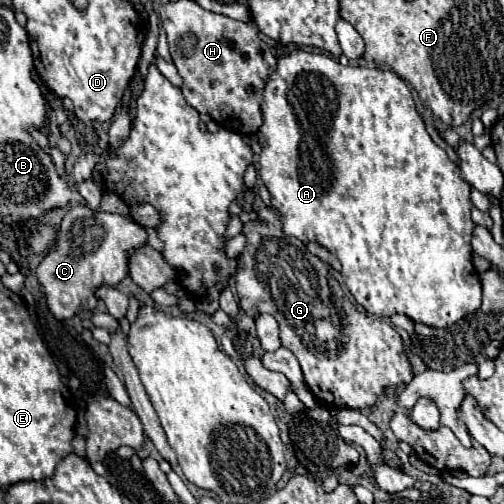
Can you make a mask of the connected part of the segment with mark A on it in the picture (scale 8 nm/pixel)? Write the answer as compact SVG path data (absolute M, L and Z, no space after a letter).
M293 51L281 55L277 59L277 67L269 73L269 79L263 89L263 125L257 133L261 155L259 155L259 173L265 187L271 193L271 207L279 215L283 223L283 233L287 237L297 237L303 243L315 241L327 247L337 259L341 261L343 281L349 287L355 301L365 307L369 313L377 317L391 317L395 313L407 315L415 323L423 323L429 327L449 327L465 317L469 311L477 311L481 305L481 283L479 275L475 275L475 267L471 263L471 191L469 183L461 179L459 167L447 157L447 153L433 143L429 133L425 131L425 123L421 115L415 111L415 103L407 85L393 73L383 69L369 69L369 67L351 67L341 65L337 59L327 57L325 53L307 53L307 51Z

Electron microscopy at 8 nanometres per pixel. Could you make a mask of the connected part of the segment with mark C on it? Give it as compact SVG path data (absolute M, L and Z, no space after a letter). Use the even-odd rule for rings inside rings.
M75 205L59 225L57 245L37 267L37 279L43 285L47 307L55 319L71 319L75 313L97 307L95 289L99 285L117 285L129 275L131 251L147 245L147 231L131 217L119 213L99 213Z

